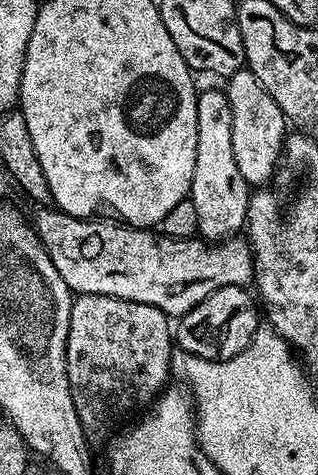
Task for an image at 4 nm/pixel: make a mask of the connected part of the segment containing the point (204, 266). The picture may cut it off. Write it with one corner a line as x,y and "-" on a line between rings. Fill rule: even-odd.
56,208
38,210
41,211
31,218
31,225
41,243
45,245
47,256
51,256
51,264
55,264
59,276
63,276
63,280
74,295
115,296
139,304
151,304
167,316
180,316
195,308
195,304
199,304
219,288
248,287
253,282
253,249
249,247
244,237
234,236
226,238
223,242
210,244
197,236
166,238
164,234
154,232
152,229
127,226
116,220
76,218

